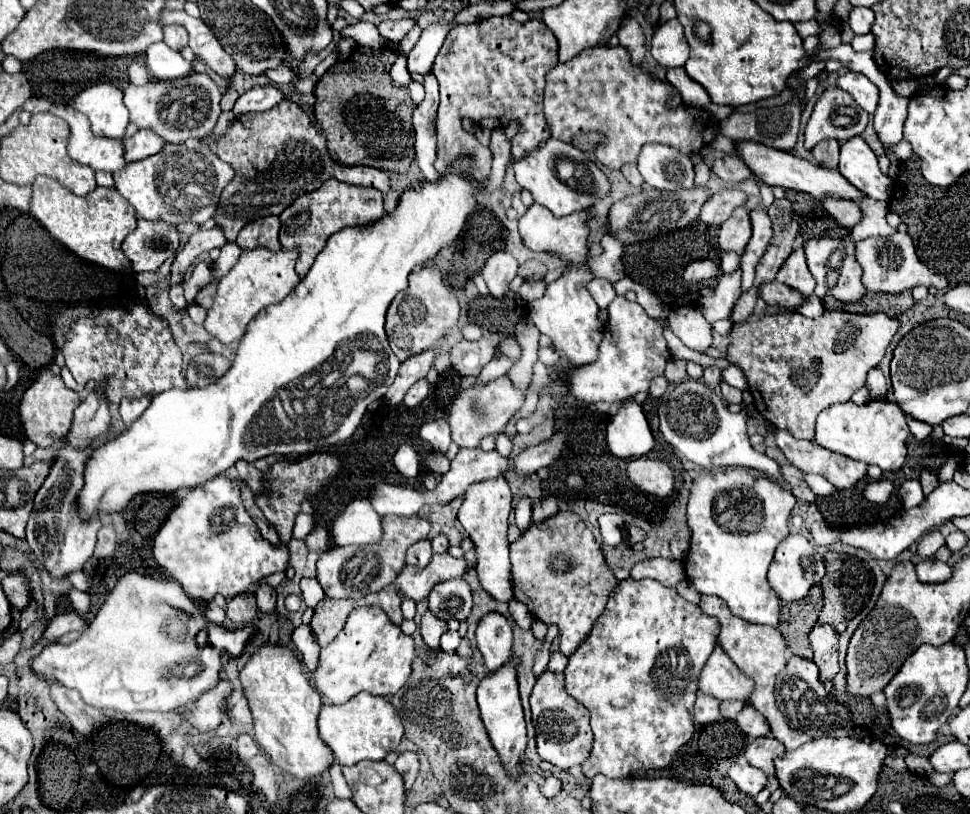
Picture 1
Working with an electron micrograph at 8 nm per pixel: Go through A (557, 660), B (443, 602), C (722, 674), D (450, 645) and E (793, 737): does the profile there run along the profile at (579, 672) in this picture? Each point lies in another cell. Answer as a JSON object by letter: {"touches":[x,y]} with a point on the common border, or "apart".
{"A":{"touches":[566,665]},"B":"apart","C":{"touches":[702,667]},"D":"apart","E":{"touches":[713,617]}}

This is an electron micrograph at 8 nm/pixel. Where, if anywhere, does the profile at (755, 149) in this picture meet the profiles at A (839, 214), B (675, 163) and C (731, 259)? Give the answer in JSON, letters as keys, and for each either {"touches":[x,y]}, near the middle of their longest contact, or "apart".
{"A":{"touches":[839,197]},"B":"apart","C":"apart"}

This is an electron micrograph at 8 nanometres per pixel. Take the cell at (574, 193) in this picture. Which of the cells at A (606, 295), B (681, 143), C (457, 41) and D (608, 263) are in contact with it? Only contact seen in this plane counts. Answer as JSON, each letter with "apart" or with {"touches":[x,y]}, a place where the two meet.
{"A":"apart","B":{"touches":[560,140]},"C":{"touches":[533,149]},"D":"apart"}

